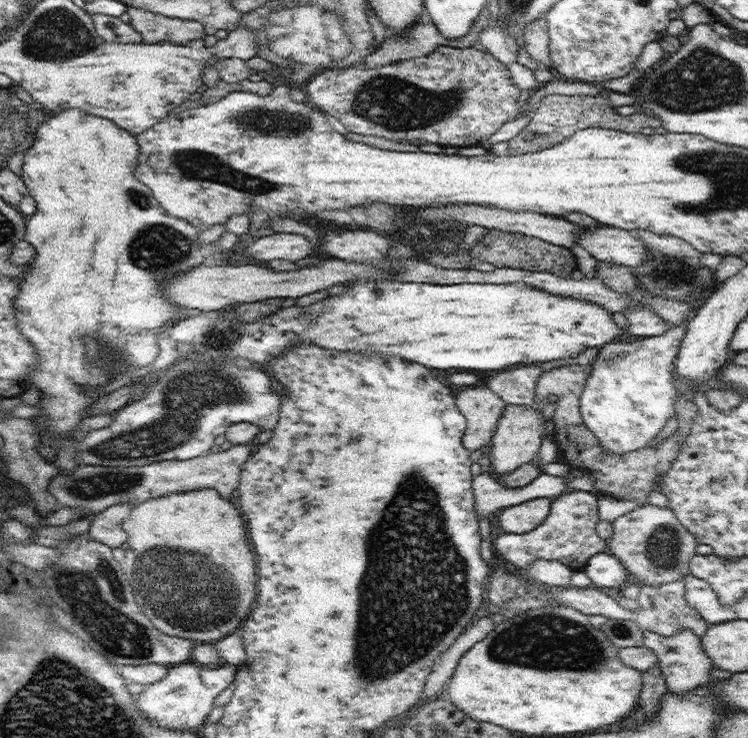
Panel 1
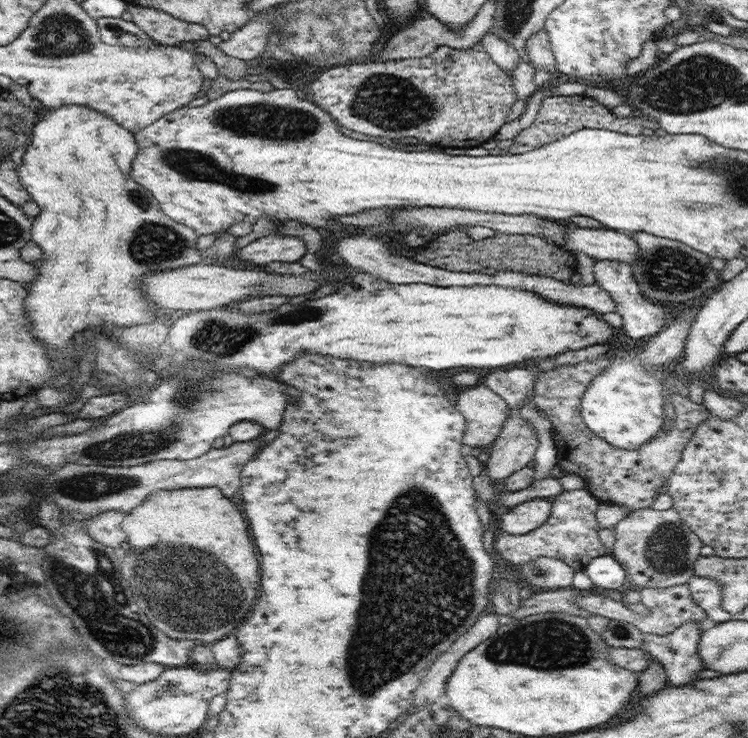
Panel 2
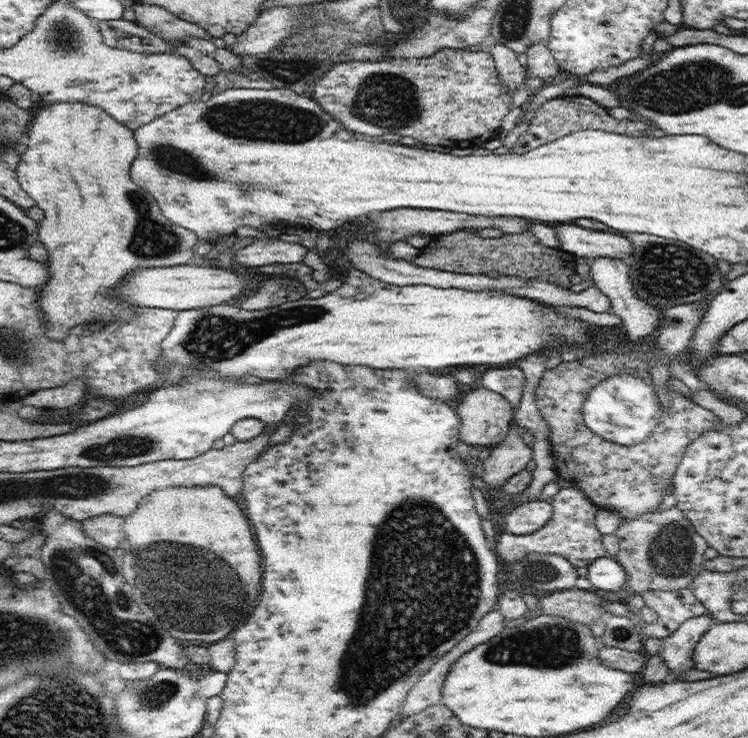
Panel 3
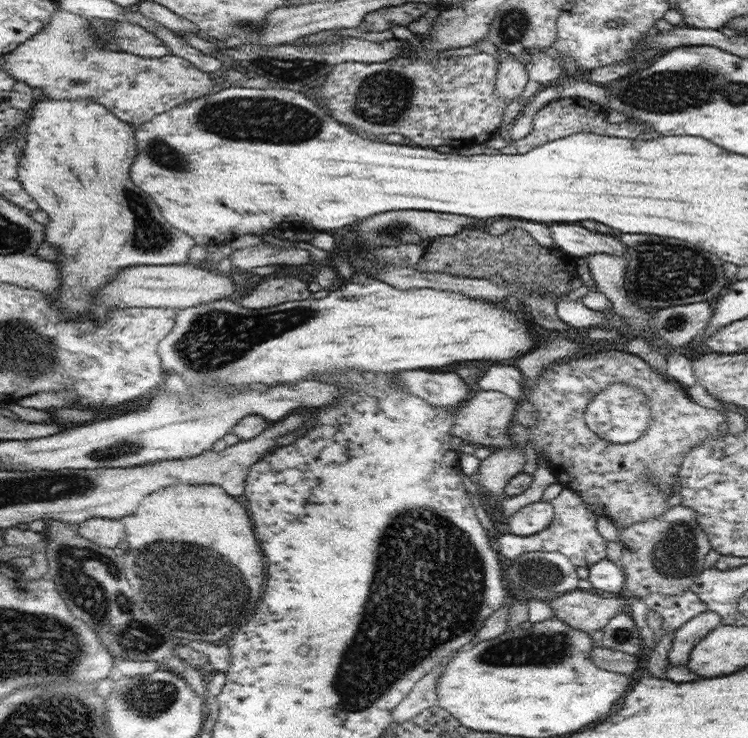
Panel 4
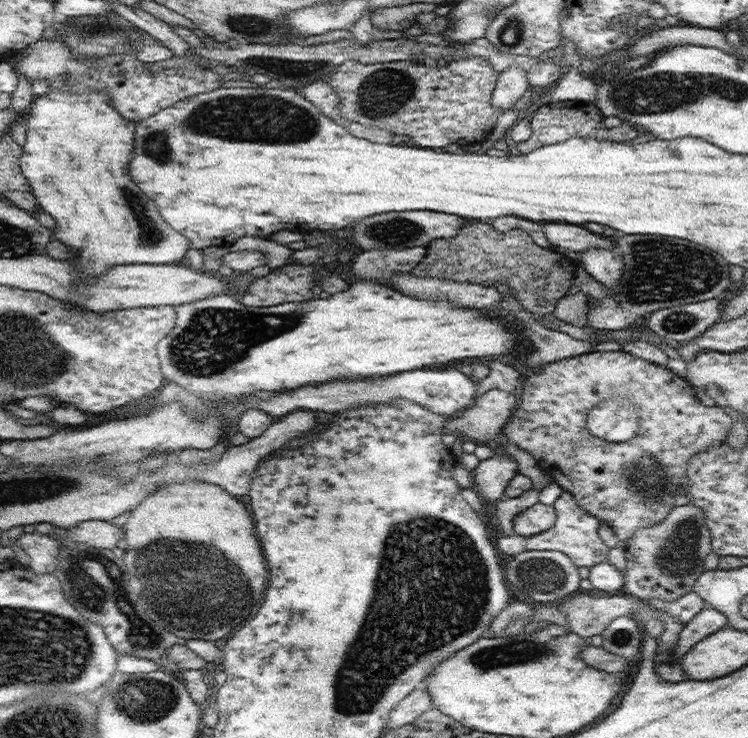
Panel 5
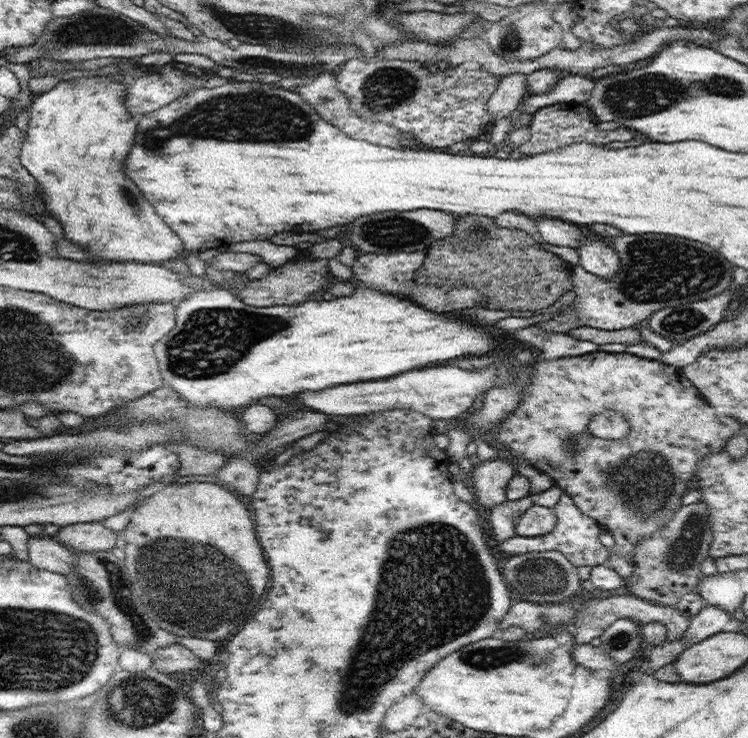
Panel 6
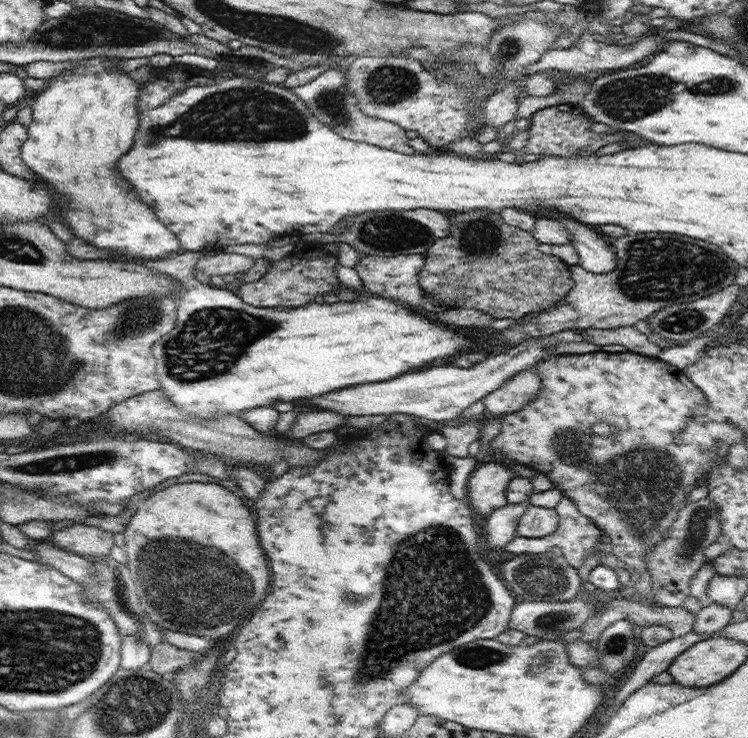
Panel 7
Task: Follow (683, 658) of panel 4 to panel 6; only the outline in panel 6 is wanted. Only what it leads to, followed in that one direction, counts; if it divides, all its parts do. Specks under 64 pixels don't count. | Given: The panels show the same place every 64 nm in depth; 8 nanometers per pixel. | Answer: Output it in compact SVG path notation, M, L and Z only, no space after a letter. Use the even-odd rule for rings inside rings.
M706 605L702 607L702 611L691 618L688 630L683 634L687 648L706 640L709 636L716 634L722 630L732 627L731 616L720 607L714 605Z

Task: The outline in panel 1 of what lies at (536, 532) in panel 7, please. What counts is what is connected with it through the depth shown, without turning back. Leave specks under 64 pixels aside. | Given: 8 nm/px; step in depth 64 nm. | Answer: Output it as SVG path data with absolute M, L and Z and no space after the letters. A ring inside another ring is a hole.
M535 498L516 506L508 506L499 513L498 520L506 533L527 533L533 531L550 512L548 498Z

